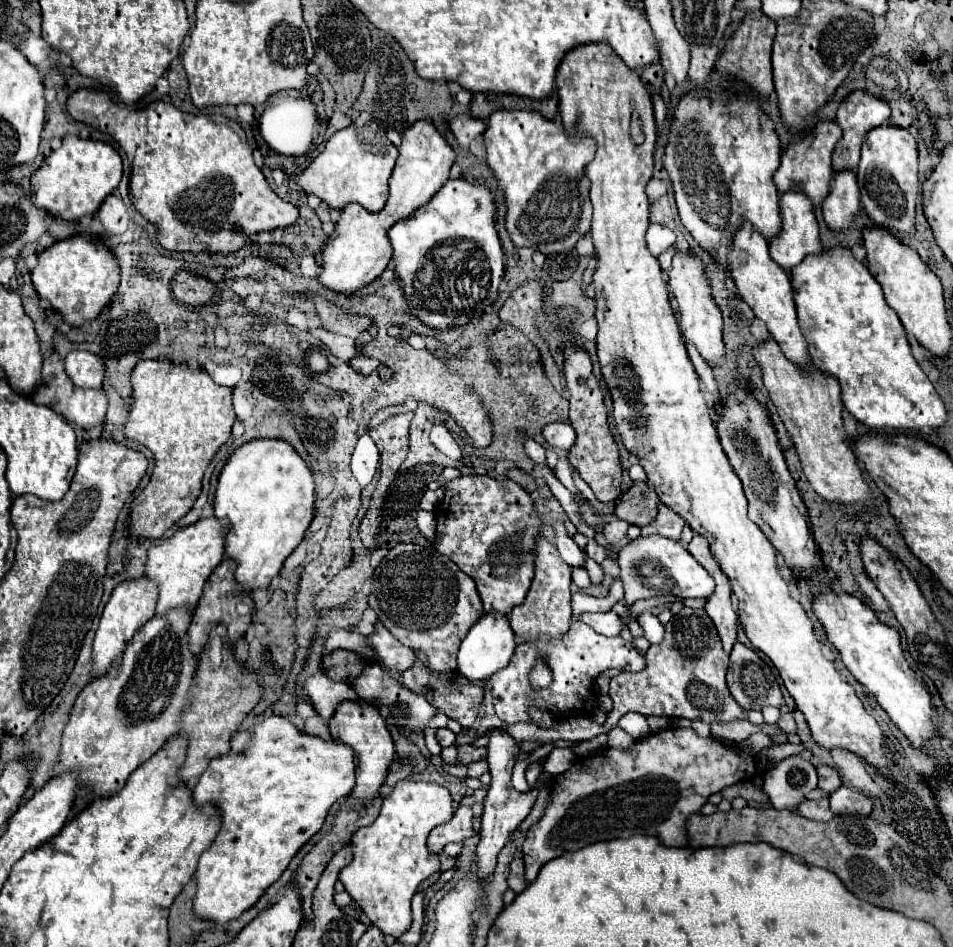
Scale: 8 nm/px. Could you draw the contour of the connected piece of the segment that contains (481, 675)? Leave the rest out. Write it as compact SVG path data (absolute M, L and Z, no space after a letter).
M483 615L465 635L457 653L457 671L471 683L487 681L493 673L507 667L517 643L505 615Z

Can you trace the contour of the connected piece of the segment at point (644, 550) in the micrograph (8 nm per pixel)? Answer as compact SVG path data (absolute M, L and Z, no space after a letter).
M651 535L651 537L639 537L625 545L619 551L619 569L621 579L625 585L625 601L627 607L633 605L637 599L647 597L703 597L707 599L715 591L715 579L693 559L693 555L683 549L681 543Z

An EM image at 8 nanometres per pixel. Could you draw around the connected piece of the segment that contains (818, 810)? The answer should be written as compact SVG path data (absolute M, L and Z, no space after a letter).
M821 799L821 801L805 801L799 807L799 813L803 817L807 817L807 819L823 821L823 823L829 823L833 819L833 813L829 809L829 801L827 799Z

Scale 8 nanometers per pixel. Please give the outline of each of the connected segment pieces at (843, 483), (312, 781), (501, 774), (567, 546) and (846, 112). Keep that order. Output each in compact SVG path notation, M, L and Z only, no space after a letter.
M773 339L755 347L753 355L763 369L763 383L795 443L797 455L811 487L831 503L869 505L873 501L873 493L863 477L863 469L853 455L849 435L843 427L843 399L839 381L813 367L799 369L781 353L779 345Z
M267 717L253 729L237 731L231 737L231 751L209 763L205 773L193 787L197 807L213 805L221 815L221 829L211 847L199 857L197 893L193 897L193 913L197 919L225 923L237 919L253 907L257 899L287 869L289 861L323 825L329 807L351 793L355 787L355 755L353 749L311 737L291 725L285 717Z
M501 727L491 733L489 745L487 745L487 763L489 763L489 771L491 771L491 787L489 787L487 797L485 797L485 811L481 817L481 831L479 831L481 841L477 845L477 875L481 875L481 879L487 879L491 873L494 873L499 851L507 843L509 835L517 829L517 825L529 815L529 811L537 799L535 789L531 789L527 793L519 793L511 785L511 769L515 765L513 757L517 751L519 751L519 747L515 745L513 737L503 733Z
M555 521L553 523L553 531L555 531L555 545L563 557L563 561L571 567L583 567L585 565L585 553L577 547L577 543L569 537L563 521Z
M855 91L851 93L849 97L843 99L843 103L839 105L837 109L837 117L835 121L839 123L839 127L843 129L843 137L841 141L837 143L835 151L833 151L833 171L857 171L857 165L859 165L859 153L861 153L861 145L863 145L863 139L865 135L873 129L873 127L879 127L883 123L887 123L889 119L889 103L887 101L881 101L881 99L873 99L873 95L865 93L865 91Z

